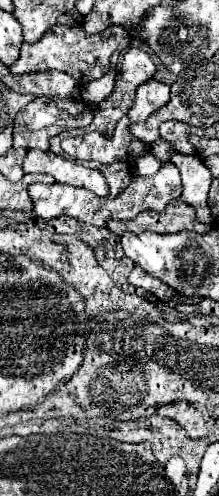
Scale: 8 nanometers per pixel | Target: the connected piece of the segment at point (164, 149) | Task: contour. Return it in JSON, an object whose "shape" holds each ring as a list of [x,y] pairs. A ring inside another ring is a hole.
{"shape":[[[156,140],[154,144],[152,144],[152,154],[156,156],[156,158],[160,158],[160,160],[168,160],[168,156],[170,156],[170,150],[172,150],[172,146],[168,144],[168,142],[164,142],[164,140]]]}

